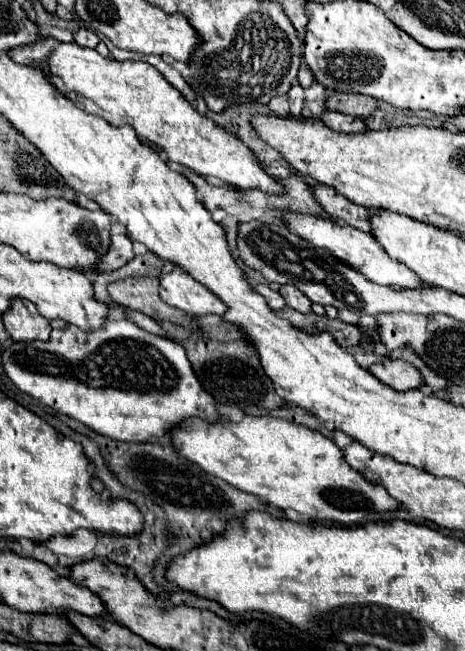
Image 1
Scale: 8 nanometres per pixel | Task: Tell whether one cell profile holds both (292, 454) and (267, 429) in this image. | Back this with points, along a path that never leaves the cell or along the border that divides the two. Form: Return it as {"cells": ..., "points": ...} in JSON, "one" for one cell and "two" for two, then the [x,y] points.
{"cells":"one","points":[[291,455]]}

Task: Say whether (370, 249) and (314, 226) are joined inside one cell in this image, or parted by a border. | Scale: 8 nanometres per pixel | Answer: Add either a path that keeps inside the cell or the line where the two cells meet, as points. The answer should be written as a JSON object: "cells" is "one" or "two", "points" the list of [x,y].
{"cells":"one","points":[[370,248]]}

